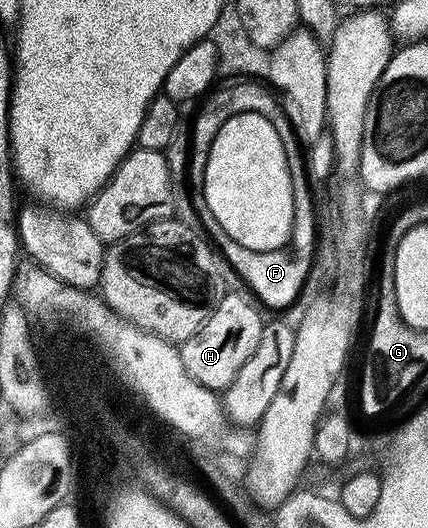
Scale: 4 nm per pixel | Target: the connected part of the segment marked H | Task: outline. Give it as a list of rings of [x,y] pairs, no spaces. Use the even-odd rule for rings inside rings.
[[[233,291],[226,292],[203,327],[199,327],[191,339],[180,342],[181,358],[183,367],[187,367],[187,375],[203,383],[203,387],[224,391],[237,378],[243,363],[255,355],[255,347],[259,347],[263,320],[257,314],[258,306],[248,296],[245,297]]]

